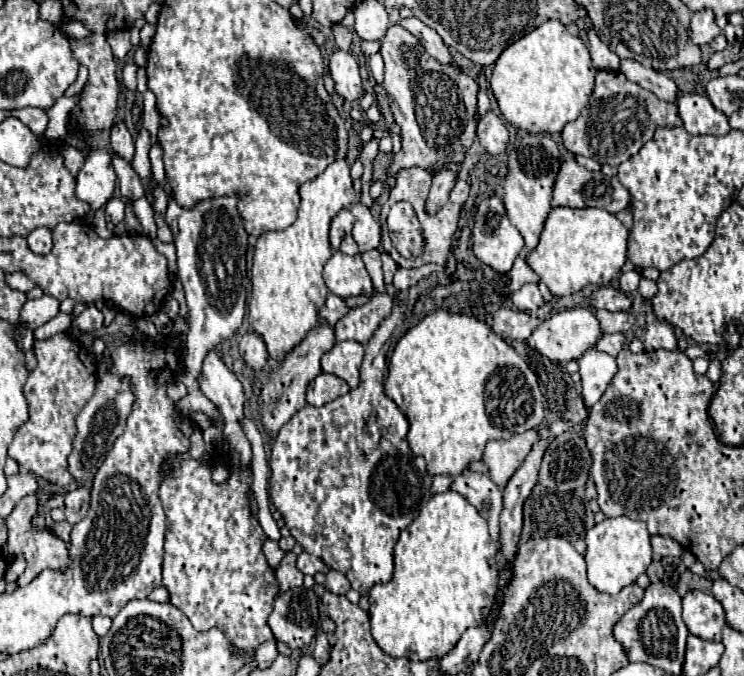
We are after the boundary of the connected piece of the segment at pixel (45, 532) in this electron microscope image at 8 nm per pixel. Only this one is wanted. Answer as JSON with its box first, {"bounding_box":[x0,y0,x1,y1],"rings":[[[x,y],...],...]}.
{"bounding_box":[3,494,69,586],"rings":[[[29,494],[27,498],[23,498],[23,502],[19,502],[19,506],[15,506],[15,510],[5,518],[7,528],[9,528],[9,538],[7,544],[3,546],[3,556],[11,556],[11,558],[23,558],[27,562],[25,572],[17,578],[17,586],[27,586],[33,578],[37,578],[41,574],[41,570],[45,568],[53,568],[53,570],[65,570],[67,562],[69,562],[69,552],[67,552],[67,544],[55,536],[49,528],[35,528],[33,526],[33,516],[39,510],[39,500],[35,494]]]}

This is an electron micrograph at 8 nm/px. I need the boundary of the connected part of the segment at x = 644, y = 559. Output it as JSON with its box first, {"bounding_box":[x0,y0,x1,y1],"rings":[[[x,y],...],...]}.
{"bounding_box":[585,516,651,594],"rings":[[[627,516],[607,518],[595,524],[587,532],[585,542],[587,542],[587,554],[585,554],[587,576],[589,576],[589,582],[599,592],[617,594],[621,588],[633,584],[639,578],[639,574],[643,574],[651,564],[649,532],[641,520],[631,520]]]}

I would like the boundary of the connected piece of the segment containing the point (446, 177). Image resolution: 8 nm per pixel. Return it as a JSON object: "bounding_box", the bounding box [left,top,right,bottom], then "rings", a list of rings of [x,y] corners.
{"bounding_box":[427,170,457,212],"rings":[[[439,170],[439,174],[433,176],[433,186],[429,192],[429,202],[427,202],[429,212],[437,212],[447,202],[449,192],[455,186],[455,180],[457,180],[455,170]]]}

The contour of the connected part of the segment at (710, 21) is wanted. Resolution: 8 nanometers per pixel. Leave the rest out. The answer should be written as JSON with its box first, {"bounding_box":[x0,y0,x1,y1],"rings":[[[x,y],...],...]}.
{"bounding_box":[691,10,723,46],"rings":[[[701,10],[693,14],[691,18],[691,40],[697,46],[709,44],[715,36],[719,36],[723,30],[715,24],[715,16],[711,10]]]}

